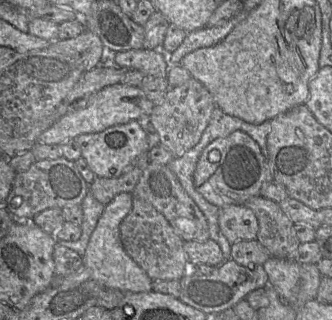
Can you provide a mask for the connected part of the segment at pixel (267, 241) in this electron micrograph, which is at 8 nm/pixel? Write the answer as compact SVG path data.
M259 195L250 198L244 203L244 205L255 213L259 223L256 240L269 251L271 257L285 260L296 260L301 242L296 235L294 222L284 213L280 204L274 200Z

